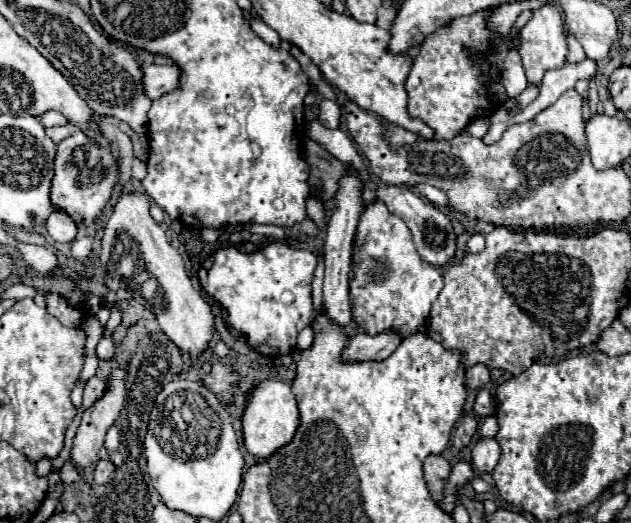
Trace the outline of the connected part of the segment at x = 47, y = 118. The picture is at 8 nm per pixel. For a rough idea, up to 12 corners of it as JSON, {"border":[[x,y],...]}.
{"border":[[54,110],[42,114],[40,122],[44,126],[66,126],[60,112]]}

